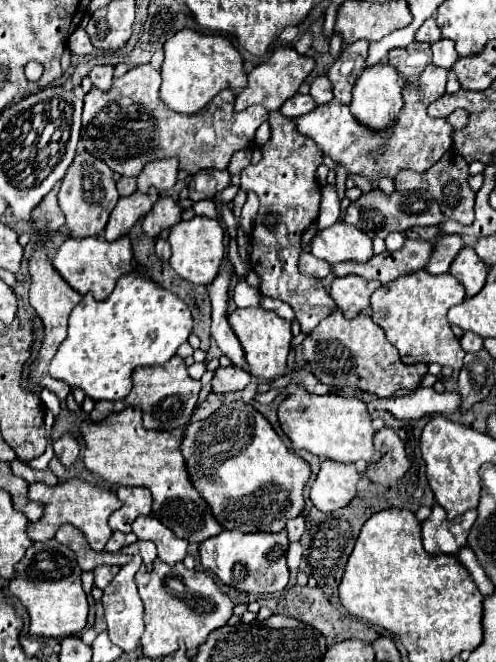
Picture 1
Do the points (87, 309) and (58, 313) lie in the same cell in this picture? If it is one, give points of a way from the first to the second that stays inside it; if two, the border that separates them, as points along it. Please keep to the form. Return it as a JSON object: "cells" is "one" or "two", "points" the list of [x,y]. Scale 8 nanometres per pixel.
{"cells":"two","points":[[72,388],[65,381],[55,379],[50,374],[49,369],[55,353],[57,353],[61,343],[66,339],[69,315],[83,300],[84,296]]}

